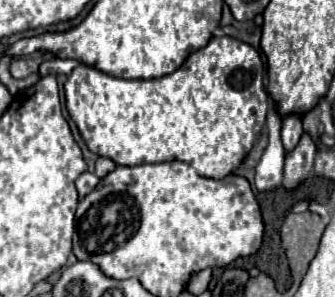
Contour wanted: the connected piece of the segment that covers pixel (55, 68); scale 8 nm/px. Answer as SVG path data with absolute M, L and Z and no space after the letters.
M53 58L53 60L41 64L39 74L41 74L41 76L47 76L47 72L49 72L49 74L71 74L71 70L73 70L77 64L79 64L77 60L61 60L61 58Z

